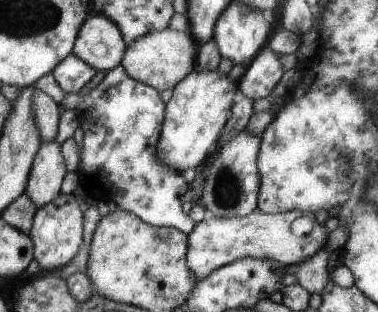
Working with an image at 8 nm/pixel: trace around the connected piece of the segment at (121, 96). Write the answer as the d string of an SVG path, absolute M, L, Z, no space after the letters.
M120 64L108 72L89 93L64 93L59 104L64 110L73 111L78 127L83 131L78 162L78 171L81 173L80 187L86 198L112 201L117 209L131 212L149 225L175 228L189 235L196 223L181 208L187 198L189 184L181 173L171 167L165 167L165 163L157 159L157 142L164 121L165 105L154 87L128 76Z

